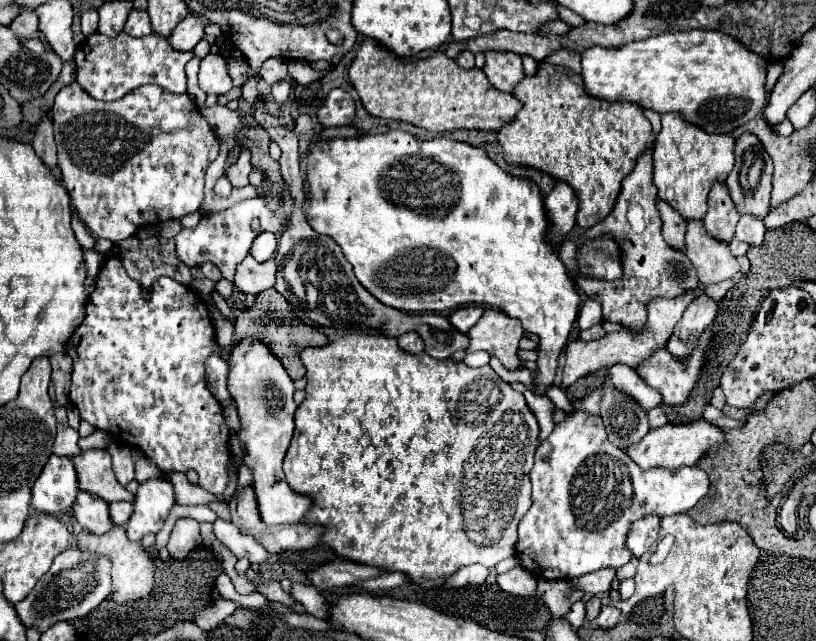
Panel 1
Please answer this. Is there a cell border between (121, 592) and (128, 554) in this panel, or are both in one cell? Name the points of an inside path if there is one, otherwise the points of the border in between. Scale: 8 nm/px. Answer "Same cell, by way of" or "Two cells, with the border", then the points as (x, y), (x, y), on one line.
Same cell, by way of (125, 573)

